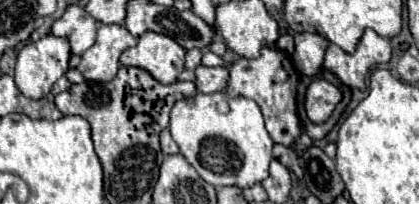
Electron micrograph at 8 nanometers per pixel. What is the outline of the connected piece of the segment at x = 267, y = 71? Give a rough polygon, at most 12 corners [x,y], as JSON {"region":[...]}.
{"region":[[263,47],[229,67],[227,95],[253,99],[275,143],[293,145],[299,73]]}

